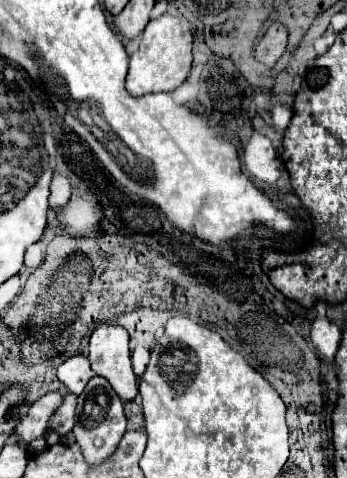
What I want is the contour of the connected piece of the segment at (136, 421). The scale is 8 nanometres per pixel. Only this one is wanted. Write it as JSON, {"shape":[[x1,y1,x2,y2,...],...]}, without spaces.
{"shape":[[125,402,125,414,127,414,127,430,143,428,143,410,135,402]]}

